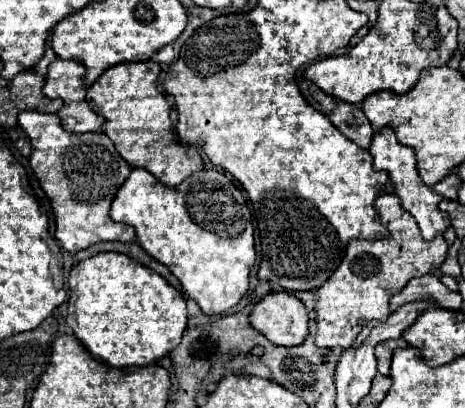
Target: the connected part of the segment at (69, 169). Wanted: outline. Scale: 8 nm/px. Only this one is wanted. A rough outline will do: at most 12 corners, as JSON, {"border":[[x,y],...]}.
{"border":[[22,111],[30,167],[70,253],[134,241],[110,219],[132,167],[104,133]]}

